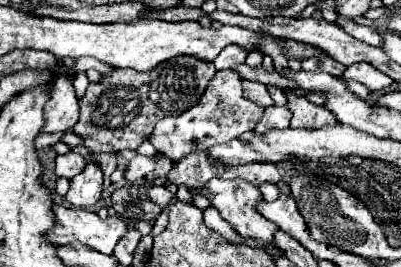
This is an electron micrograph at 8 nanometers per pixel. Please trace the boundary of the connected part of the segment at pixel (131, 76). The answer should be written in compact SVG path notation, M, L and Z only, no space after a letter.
M173 58L173 62L163 62L149 74L117 68L103 76L99 84L89 84L87 94L79 102L81 114L73 132L83 138L83 146L91 152L115 154L121 150L135 150L151 136L157 120L193 108L213 76L213 62L197 62L197 58Z

